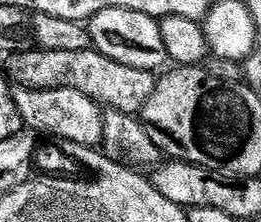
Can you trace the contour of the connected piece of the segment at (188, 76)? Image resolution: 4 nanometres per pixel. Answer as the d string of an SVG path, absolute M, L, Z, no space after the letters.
M180 65L172 68L170 75L161 75L157 80L157 88L150 99L145 102L143 110L143 123L148 128L154 145L161 151L162 156L178 163L194 163L196 167L206 167L208 171L219 171L219 165L213 163L213 159L207 159L207 155L201 155L201 151L193 143L191 133L191 119L205 117L199 115L197 101L203 97L207 89L211 89L218 76L214 72L204 71L204 66L183 67Z

